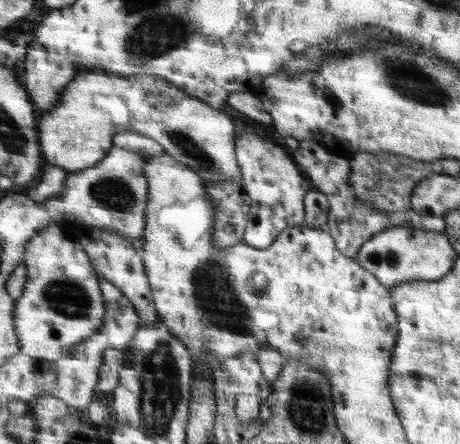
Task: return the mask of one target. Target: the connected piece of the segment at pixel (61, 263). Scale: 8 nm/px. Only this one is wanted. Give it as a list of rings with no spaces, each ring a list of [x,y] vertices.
[[[54,226],[45,229],[32,239],[26,256],[29,281],[25,295],[17,299],[17,326],[21,338],[21,352],[33,358],[47,360],[61,360],[72,351],[73,345],[79,345],[93,336],[97,336],[105,328],[104,290],[101,289],[101,280],[97,276],[96,267],[87,255],[85,247],[81,245],[79,234],[69,233],[63,226]]]

